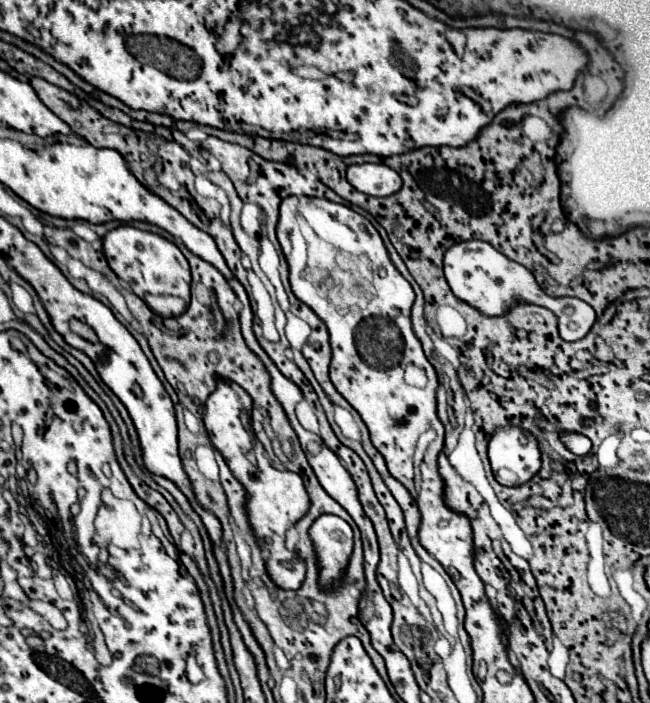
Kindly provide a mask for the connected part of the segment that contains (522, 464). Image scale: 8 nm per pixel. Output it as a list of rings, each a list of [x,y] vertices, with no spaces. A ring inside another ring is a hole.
[[[500,428],[488,444],[494,476],[504,486],[520,486],[540,470],[536,438],[522,428]]]

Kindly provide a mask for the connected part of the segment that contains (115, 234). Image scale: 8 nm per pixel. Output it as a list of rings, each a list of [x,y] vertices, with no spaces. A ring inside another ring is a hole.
[[[118,226],[104,236],[102,244],[110,268],[118,274],[120,280],[128,282],[132,292],[140,298],[144,294],[172,294],[190,300],[190,264],[174,242],[132,226]]]

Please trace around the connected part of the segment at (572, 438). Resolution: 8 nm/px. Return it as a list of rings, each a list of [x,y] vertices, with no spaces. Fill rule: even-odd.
[[[564,432],[560,434],[560,440],[565,446],[577,456],[585,456],[592,448],[591,441],[584,435],[576,432]]]

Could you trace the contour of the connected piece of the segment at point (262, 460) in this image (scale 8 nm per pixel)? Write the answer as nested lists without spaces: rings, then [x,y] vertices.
[[[222,380],[218,388],[208,396],[204,404],[204,426],[208,430],[212,446],[224,456],[232,474],[246,490],[246,514],[256,534],[258,546],[266,550],[266,570],[272,582],[284,590],[298,590],[306,576],[304,560],[298,560],[296,552],[286,548],[286,532],[306,514],[308,494],[302,478],[286,468],[274,468],[266,458],[262,444],[256,444],[240,422],[240,410],[246,404],[244,392],[236,392],[232,382]]]

